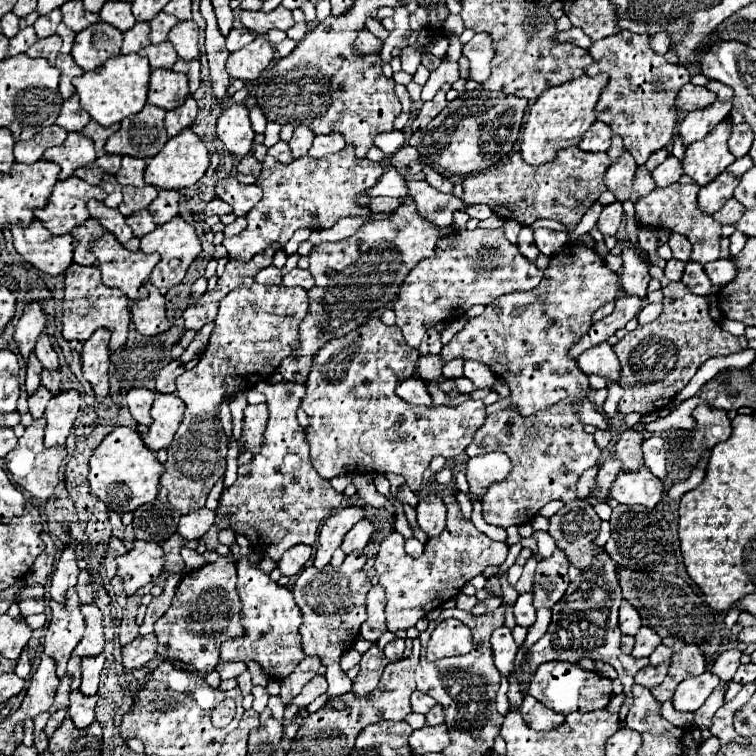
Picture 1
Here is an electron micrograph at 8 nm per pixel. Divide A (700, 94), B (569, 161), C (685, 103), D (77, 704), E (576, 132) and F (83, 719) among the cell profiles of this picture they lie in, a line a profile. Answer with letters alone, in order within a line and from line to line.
A C
B
D F
E

